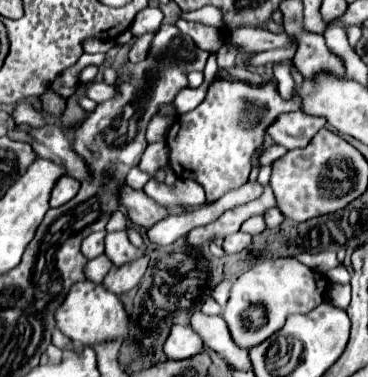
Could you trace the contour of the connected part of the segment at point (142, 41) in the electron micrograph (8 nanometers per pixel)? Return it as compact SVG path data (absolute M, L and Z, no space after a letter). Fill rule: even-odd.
M142 34L142 36L138 36L136 38L136 42L132 44L132 48L130 50L136 50L136 56L132 54L132 60L136 62L136 60L142 60L144 56L146 56L146 52L148 52L148 48L150 48L150 42L152 42L152 36L154 34Z

